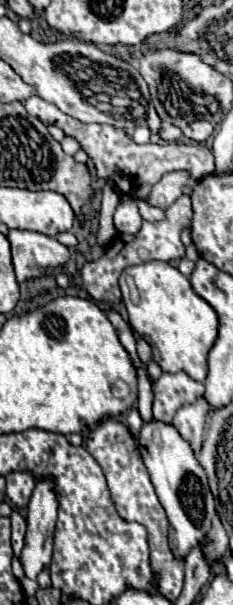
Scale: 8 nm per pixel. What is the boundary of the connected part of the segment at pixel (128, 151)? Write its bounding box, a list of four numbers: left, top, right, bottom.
[24,95,214,199]

